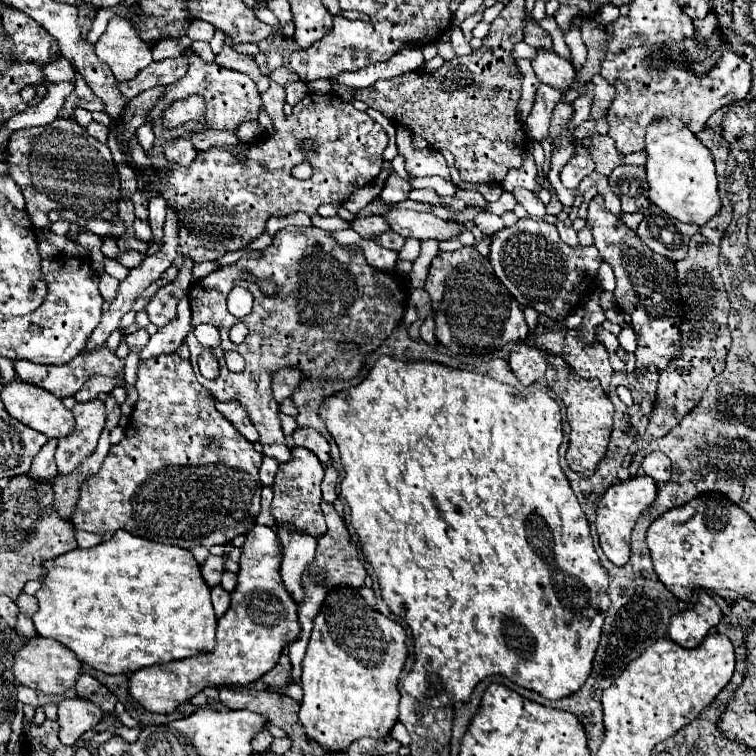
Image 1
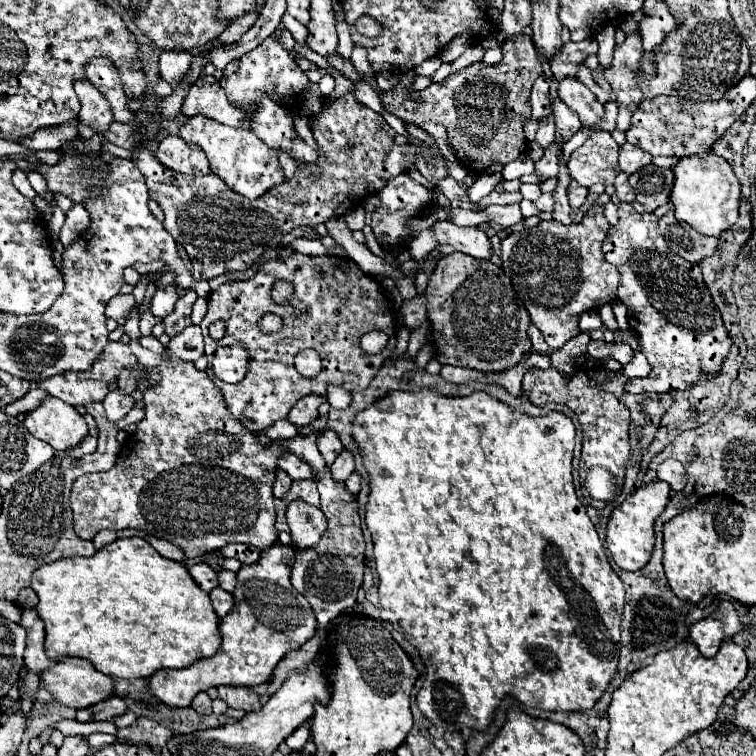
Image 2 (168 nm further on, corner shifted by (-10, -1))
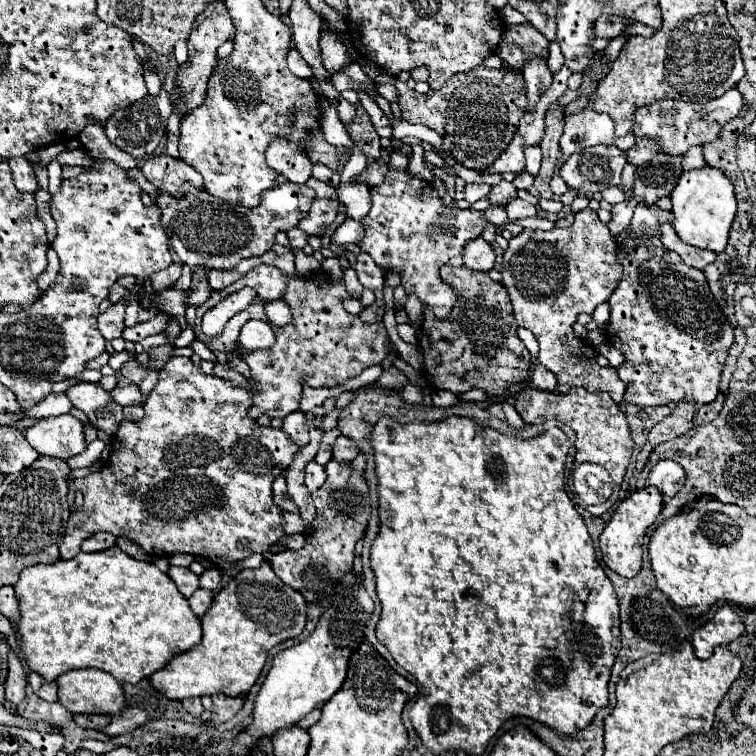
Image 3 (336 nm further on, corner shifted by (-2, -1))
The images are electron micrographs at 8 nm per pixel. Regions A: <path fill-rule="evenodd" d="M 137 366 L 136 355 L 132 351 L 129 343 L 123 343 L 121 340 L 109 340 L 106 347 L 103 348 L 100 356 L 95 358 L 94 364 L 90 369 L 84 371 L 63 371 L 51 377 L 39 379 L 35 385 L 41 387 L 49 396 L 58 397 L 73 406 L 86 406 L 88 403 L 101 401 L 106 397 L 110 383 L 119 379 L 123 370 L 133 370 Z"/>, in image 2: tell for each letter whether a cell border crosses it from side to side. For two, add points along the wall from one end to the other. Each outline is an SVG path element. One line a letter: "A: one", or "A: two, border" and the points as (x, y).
A: one

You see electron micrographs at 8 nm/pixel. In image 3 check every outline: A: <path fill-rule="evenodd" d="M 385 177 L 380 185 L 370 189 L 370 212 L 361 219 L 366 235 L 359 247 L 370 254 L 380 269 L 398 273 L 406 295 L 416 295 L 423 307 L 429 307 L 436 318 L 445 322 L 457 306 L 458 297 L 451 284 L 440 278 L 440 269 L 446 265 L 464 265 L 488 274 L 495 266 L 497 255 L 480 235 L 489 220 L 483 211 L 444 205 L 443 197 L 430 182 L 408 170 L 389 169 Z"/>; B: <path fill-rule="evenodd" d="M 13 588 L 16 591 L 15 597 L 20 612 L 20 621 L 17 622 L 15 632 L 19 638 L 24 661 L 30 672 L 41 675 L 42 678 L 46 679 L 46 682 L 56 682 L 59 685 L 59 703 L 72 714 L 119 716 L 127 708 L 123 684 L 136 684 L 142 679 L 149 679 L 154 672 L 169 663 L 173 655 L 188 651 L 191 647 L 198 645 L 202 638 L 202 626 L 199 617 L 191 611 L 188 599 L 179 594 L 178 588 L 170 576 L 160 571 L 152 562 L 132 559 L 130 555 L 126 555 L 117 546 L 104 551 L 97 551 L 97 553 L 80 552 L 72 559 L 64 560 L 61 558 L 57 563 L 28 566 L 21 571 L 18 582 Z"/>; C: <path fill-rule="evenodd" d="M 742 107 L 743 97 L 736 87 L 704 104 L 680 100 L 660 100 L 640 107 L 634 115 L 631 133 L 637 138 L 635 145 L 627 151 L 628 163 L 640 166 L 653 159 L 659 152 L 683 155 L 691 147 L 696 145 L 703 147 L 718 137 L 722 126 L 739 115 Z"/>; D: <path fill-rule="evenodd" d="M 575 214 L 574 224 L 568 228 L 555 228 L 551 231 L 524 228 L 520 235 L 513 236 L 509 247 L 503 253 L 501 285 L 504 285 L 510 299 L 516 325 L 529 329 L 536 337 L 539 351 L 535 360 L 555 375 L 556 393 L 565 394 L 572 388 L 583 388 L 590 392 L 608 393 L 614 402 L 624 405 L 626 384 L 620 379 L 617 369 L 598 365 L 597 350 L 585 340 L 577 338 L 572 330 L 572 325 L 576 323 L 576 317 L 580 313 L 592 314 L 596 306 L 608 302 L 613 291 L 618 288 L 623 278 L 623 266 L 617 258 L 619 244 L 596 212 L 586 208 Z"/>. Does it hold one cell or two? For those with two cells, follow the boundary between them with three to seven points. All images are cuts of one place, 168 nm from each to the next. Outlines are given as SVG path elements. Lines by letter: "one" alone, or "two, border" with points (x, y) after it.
A: two, border (480, 238), (473, 238), (464, 247), (462, 252), (464, 264)
B: two, border (54, 681), (68, 670), (94, 667), (109, 672), (122, 684)
C: two, border (637, 138), (639, 136), (646, 136), (654, 139), (661, 151)
D: one

